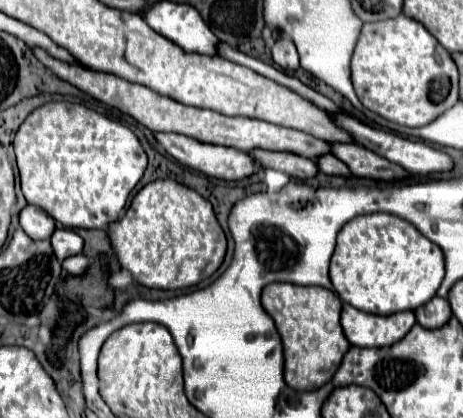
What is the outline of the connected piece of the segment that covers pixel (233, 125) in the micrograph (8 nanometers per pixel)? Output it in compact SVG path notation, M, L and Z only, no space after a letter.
M34 49L34 55L50 69L54 71L60 79L66 79L68 83L76 85L78 89L86 91L88 95L92 95L94 99L116 107L118 111L134 117L138 123L142 123L144 127L148 127L154 133L180 133L186 137L192 137L200 143L210 143L210 145L224 145L224 147L234 147L240 149L244 153L250 153L252 149L266 149L266 151L288 151L288 153L296 153L302 155L306 159L318 159L322 155L332 153L332 147L326 141L320 141L308 133L296 131L296 129L286 129L286 127L276 127L272 123L266 121L258 121L258 119L248 119L248 117L226 117L220 115L216 111L206 111L206 109L196 109L196 107L186 107L174 99L162 97L158 93L154 93L152 89L144 87L144 85L136 85L136 83L128 83L116 75L108 75L108 73L100 73L94 69L86 69L80 65L68 65L62 63L58 59L52 59L46 51L42 49Z

